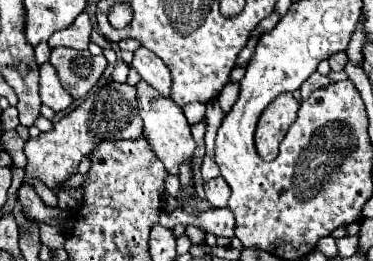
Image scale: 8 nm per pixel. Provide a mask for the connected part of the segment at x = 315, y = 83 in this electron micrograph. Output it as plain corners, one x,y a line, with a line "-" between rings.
313,73
313,75
311,75
311,77
301,85
301,97
307,99
313,91
317,91
317,89
321,89
321,87
327,87
329,83
333,83
331,77
321,75
321,73

